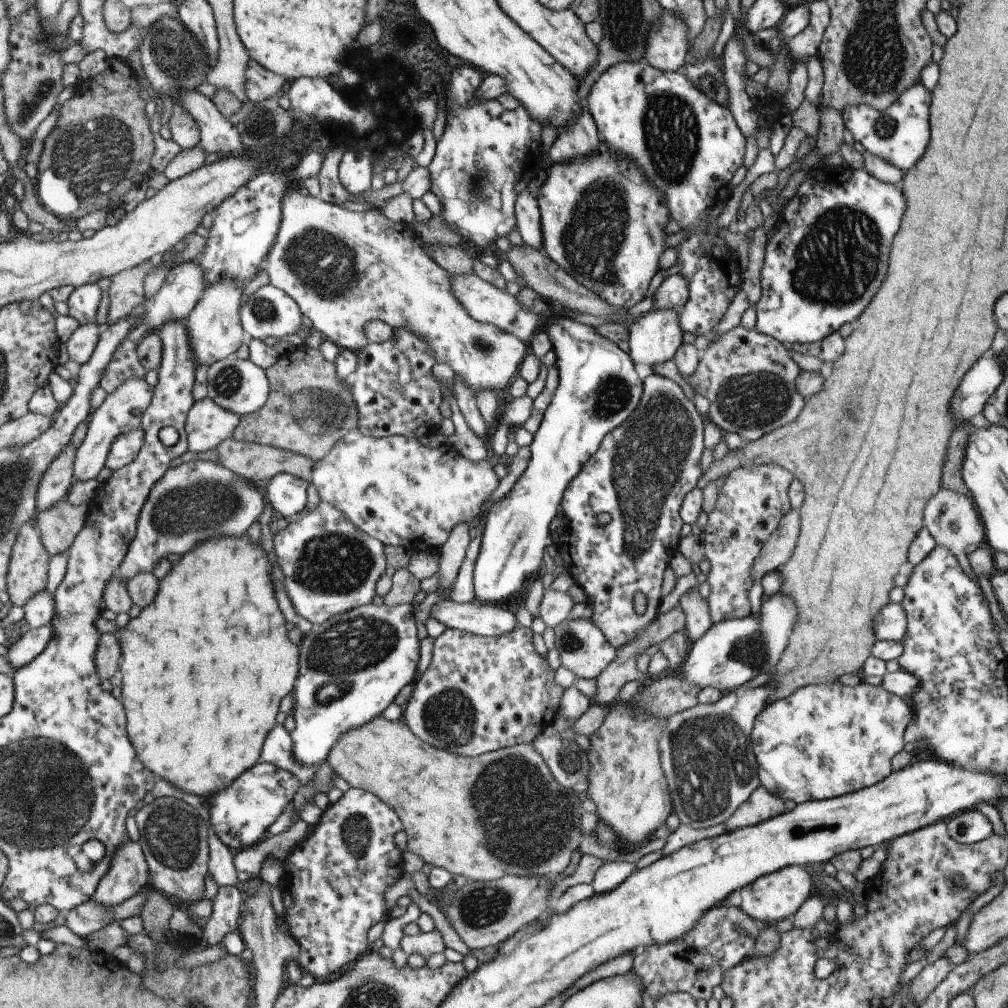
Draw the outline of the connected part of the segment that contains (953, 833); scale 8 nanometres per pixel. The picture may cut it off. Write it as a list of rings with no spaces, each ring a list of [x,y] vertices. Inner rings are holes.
[[[975,808],[959,811],[945,823],[948,835],[958,843],[976,843],[992,833],[992,824]]]

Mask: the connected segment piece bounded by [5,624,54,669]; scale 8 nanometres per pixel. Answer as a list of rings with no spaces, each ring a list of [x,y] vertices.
[[[53,625],[44,628],[30,628],[20,639],[9,645],[5,658],[14,669],[27,667],[46,650],[53,636]]]

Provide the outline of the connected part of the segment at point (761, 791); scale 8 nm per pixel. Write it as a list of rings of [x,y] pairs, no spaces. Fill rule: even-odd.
[[[759,785],[751,792],[749,798],[723,822],[724,829],[730,831],[756,825],[783,814],[783,811],[785,811],[784,801]]]

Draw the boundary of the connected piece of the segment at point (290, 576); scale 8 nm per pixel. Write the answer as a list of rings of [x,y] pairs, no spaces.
[[[321,500],[312,510],[302,513],[298,520],[294,519],[292,522],[286,524],[283,529],[274,534],[272,544],[275,556],[277,557],[276,561],[284,576],[285,592],[290,598],[294,611],[299,616],[305,618],[305,620],[308,620],[312,625],[323,624],[325,620],[332,616],[371,603],[371,599],[375,595],[375,582],[377,582],[379,576],[384,573],[386,566],[384,544],[379,542],[379,540],[374,539],[372,536],[366,535],[362,530],[359,530],[337,507]]]

